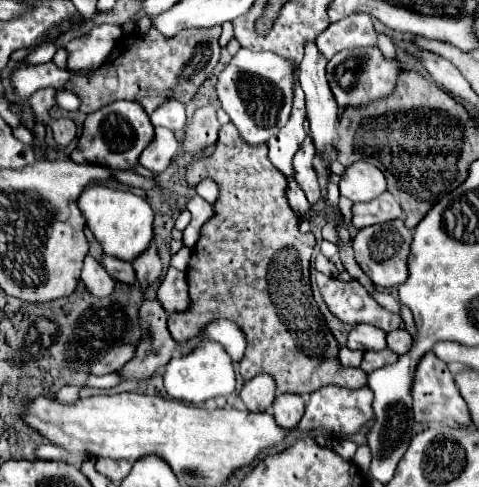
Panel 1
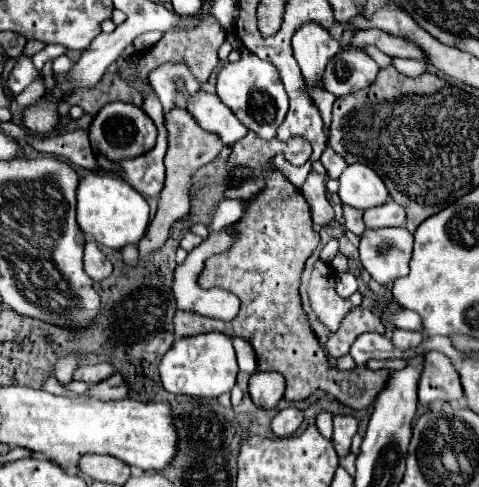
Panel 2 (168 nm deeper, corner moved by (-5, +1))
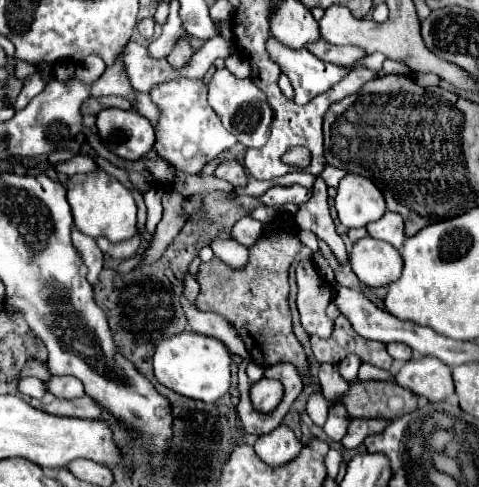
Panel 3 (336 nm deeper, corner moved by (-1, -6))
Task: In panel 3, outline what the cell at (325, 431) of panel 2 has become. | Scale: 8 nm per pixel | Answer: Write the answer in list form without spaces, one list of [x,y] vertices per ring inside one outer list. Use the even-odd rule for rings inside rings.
[[[316,393],[316,395],[312,395],[312,397],[310,397],[306,411],[308,411],[310,419],[314,421],[314,425],[322,427],[322,425],[326,423],[326,417],[328,417],[330,403],[328,403],[328,401],[326,401],[326,399],[324,399],[320,393]]]

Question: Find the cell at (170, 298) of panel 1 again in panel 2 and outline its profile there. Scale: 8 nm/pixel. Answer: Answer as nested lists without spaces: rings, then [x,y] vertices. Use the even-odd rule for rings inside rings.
[[[226,226],[214,234],[210,234],[208,240],[204,240],[200,246],[196,246],[186,262],[182,266],[176,268],[176,280],[174,280],[174,296],[176,296],[176,304],[180,310],[190,310],[190,312],[198,312],[202,316],[208,316],[208,318],[216,318],[216,320],[224,320],[224,322],[230,322],[234,320],[234,316],[238,314],[238,308],[240,308],[240,300],[232,294],[232,292],[226,292],[226,290],[202,290],[198,286],[198,274],[202,272],[204,268],[204,262],[214,256],[214,254],[222,254],[226,250],[230,250],[230,246],[234,244],[234,230],[232,226]]]

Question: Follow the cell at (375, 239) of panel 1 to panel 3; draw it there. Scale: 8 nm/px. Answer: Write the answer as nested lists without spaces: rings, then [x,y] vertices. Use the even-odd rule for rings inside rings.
[[[364,237],[354,243],[350,263],[356,277],[368,287],[394,283],[402,275],[404,267],[404,261],[394,245],[372,237]]]

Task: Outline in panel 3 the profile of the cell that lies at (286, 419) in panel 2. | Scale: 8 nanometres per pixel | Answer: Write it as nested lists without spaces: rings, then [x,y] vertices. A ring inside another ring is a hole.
[[[278,425],[274,431],[260,435],[254,443],[254,451],[268,465],[284,465],[298,455],[302,443],[296,439],[294,431],[286,425]]]

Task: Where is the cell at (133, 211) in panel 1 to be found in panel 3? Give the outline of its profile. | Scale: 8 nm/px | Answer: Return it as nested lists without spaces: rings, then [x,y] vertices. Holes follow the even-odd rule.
[[[98,171],[90,175],[72,175],[68,185],[68,203],[72,207],[74,215],[74,227],[92,237],[106,237],[110,243],[122,243],[138,235],[136,227],[136,203],[132,199],[132,193],[112,175]]]

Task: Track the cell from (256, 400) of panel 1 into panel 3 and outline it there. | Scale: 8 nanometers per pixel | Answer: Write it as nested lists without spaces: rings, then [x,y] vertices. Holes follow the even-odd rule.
[[[262,377],[260,381],[252,383],[252,387],[250,387],[250,401],[252,401],[254,409],[260,413],[274,411],[280,405],[282,395],[284,395],[284,387],[276,379]]]

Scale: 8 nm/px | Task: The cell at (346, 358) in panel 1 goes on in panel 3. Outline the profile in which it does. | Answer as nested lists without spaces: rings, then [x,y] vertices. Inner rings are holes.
[[[324,363],[320,367],[318,373],[320,379],[320,387],[322,387],[322,395],[334,403],[338,403],[338,395],[342,395],[348,389],[348,381],[342,379],[342,375],[338,373],[338,365],[336,363]]]

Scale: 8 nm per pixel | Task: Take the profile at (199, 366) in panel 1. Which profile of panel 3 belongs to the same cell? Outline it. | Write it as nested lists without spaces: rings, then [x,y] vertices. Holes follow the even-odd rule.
[[[180,333],[170,339],[164,339],[156,347],[154,355],[154,375],[160,385],[200,401],[218,401],[230,389],[230,353],[214,337],[204,337],[200,333]]]

